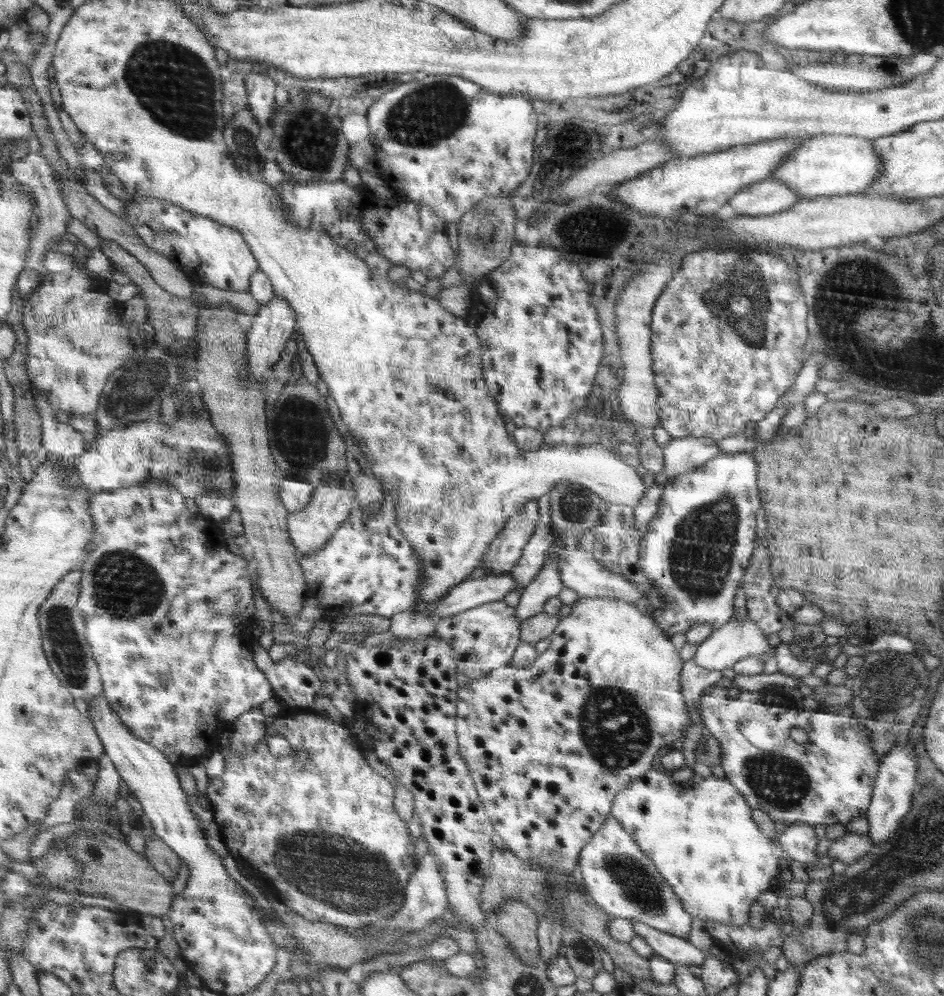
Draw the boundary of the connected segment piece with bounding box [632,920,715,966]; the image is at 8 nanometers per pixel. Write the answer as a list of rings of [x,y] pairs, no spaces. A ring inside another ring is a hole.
[[[632,920],[634,930],[638,936],[643,938],[646,944],[649,944],[653,948],[655,955],[667,958],[678,965],[700,965],[704,964],[704,961],[712,952],[704,952],[696,946],[692,945],[689,940],[680,938],[679,936],[651,928],[642,922],[636,922]]]

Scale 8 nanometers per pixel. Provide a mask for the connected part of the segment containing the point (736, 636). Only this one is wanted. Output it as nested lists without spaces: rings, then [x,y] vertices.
[[[748,618],[738,621],[738,619],[731,619],[722,628],[713,630],[712,634],[697,645],[697,651],[694,656],[694,663],[700,668],[708,670],[726,670],[726,668],[733,668],[736,662],[742,661],[746,657],[756,656],[764,660],[763,670],[766,674],[772,674],[777,671],[778,663],[776,663],[775,655],[776,646],[768,643],[767,635],[763,633],[758,627],[758,622],[754,618]]]

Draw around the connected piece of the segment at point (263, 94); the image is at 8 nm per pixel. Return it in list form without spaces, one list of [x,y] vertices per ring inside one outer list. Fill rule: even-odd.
[[[250,72],[244,76],[247,108],[255,114],[261,127],[271,127],[275,112],[274,81],[266,73]]]

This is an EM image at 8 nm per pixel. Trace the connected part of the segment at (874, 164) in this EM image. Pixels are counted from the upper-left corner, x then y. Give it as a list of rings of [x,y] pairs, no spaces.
[[[821,134],[804,141],[771,178],[786,182],[801,198],[846,195],[863,192],[879,180],[883,159],[875,150],[874,139],[852,135]]]

